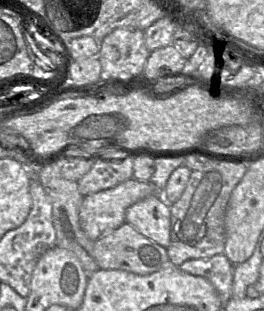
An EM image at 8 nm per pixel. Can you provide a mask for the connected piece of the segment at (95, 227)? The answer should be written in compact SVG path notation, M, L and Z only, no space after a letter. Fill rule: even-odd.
M130 178L115 187L84 196L79 209L80 226L86 236L95 241L122 225L125 222L125 212L131 205L158 192L150 181L144 182Z

